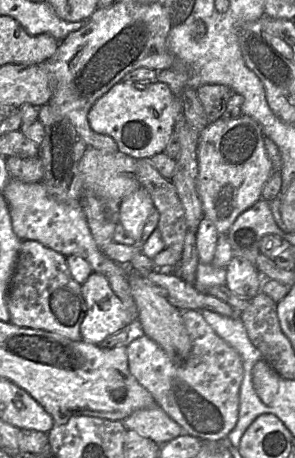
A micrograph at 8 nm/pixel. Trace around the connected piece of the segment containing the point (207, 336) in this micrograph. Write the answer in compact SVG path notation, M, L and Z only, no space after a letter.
M198 310L183 312L191 340L191 352L184 362L175 362L157 343L137 333L127 345L128 367L136 380L161 407L190 435L220 441L235 427L239 414L239 391L244 376L238 352L220 338Z

